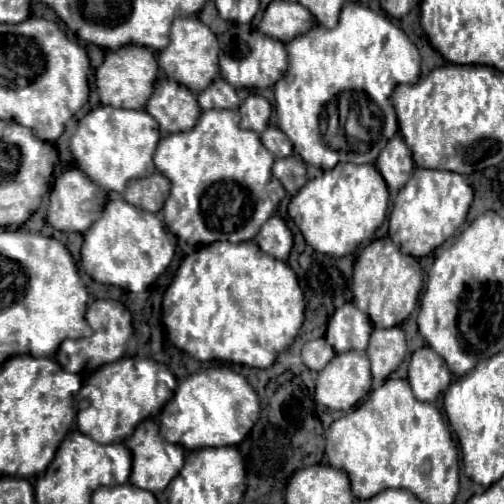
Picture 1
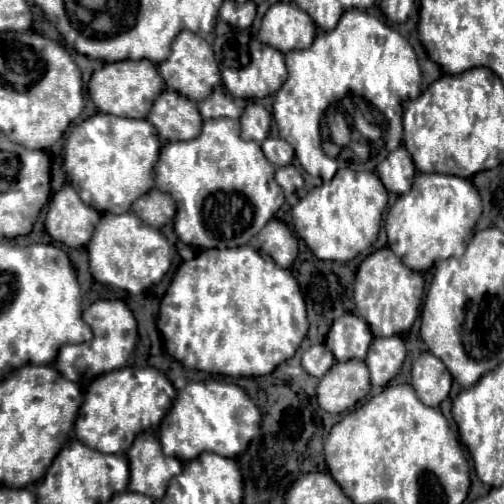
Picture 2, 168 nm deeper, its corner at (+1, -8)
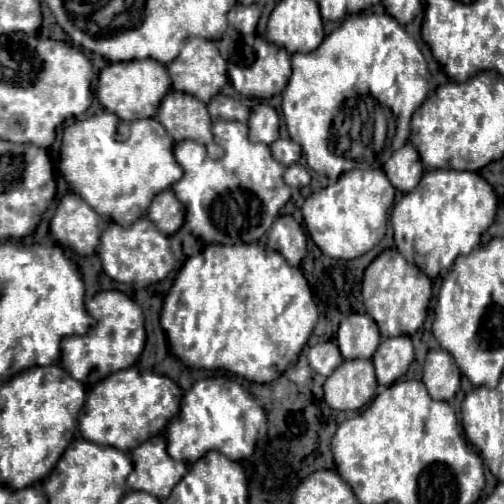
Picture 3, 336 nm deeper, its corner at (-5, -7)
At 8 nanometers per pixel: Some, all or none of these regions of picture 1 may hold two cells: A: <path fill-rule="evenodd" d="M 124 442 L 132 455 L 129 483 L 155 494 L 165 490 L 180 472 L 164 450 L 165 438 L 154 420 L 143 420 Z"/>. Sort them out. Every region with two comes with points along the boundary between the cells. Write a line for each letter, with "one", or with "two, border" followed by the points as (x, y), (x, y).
A: one

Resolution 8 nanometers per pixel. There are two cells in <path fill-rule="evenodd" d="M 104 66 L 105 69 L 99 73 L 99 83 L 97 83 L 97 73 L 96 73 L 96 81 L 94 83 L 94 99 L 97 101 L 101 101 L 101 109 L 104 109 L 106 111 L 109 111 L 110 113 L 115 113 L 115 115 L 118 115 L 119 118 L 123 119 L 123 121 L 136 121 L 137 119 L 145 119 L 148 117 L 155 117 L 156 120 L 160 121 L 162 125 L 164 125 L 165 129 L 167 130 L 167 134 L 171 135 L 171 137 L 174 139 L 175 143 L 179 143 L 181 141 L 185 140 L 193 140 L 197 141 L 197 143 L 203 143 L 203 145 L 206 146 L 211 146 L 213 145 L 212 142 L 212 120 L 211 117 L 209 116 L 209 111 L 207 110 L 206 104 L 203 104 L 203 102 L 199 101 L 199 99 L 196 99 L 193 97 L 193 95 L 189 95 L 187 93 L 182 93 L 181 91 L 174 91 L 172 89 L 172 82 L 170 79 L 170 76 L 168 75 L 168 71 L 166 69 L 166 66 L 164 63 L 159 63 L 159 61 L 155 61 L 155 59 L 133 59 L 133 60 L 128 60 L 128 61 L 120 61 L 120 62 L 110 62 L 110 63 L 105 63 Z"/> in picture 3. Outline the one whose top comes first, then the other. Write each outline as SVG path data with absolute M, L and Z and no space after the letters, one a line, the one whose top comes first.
M133 59L128 61L120 62L110 62L105 63L105 69L99 73L99 83L97 83L97 73L96 81L94 83L94 99L101 101L101 109L109 111L110 113L115 113L123 121L136 121L137 119L145 119L148 117L155 117L158 113L158 108L161 104L161 100L172 89L172 82L168 71L164 63L159 63L155 59Z
M170 89L161 100L155 116L175 143L197 141L211 146L212 120L206 104L187 93Z

